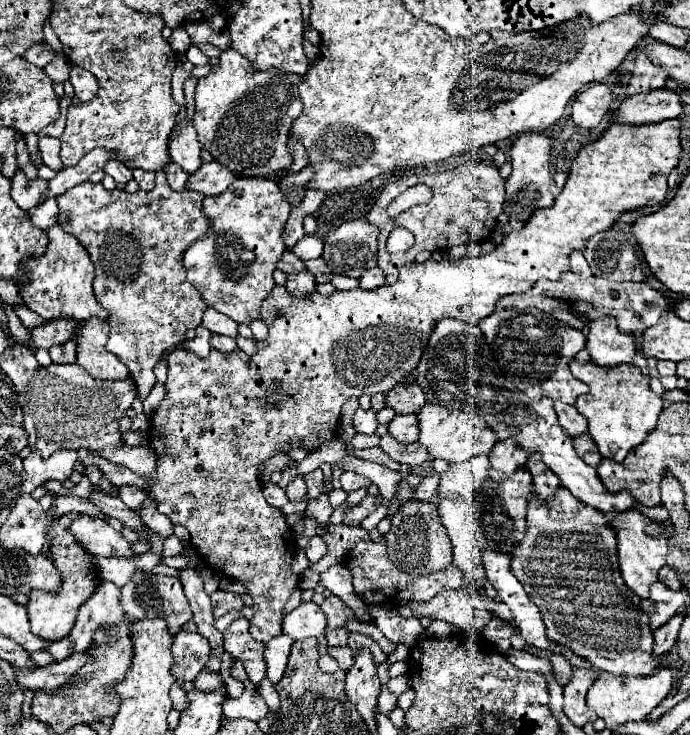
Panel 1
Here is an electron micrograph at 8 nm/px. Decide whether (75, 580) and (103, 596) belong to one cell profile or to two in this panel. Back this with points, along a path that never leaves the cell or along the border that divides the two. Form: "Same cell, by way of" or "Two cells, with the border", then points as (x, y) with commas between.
Two cells, with the border (67, 637), (75, 625), (79, 608), (95, 591), (96, 577), (98, 577)

